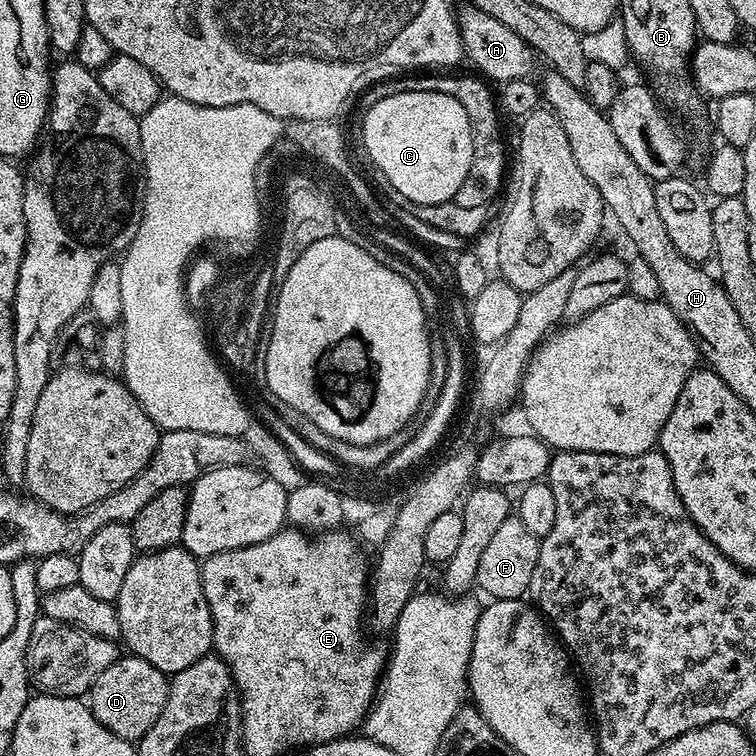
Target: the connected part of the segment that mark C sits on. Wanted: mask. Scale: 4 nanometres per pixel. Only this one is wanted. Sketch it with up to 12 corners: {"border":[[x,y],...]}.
{"border":[[395,94],[363,113],[409,205],[455,201],[474,154],[462,102]]}

